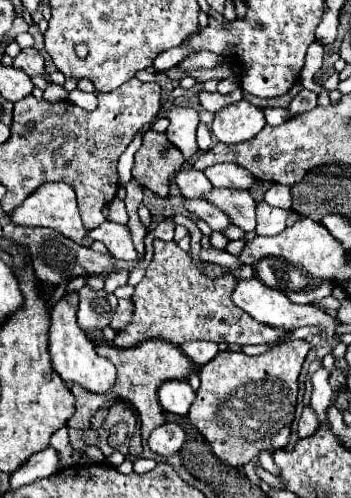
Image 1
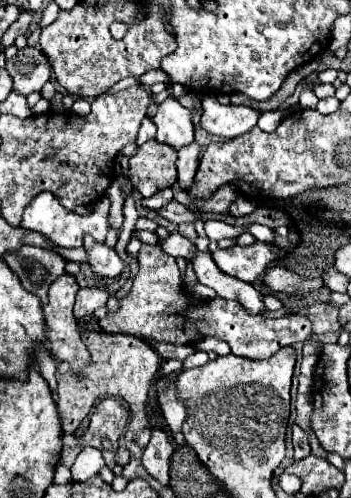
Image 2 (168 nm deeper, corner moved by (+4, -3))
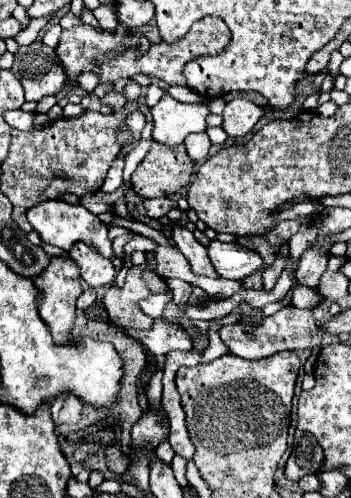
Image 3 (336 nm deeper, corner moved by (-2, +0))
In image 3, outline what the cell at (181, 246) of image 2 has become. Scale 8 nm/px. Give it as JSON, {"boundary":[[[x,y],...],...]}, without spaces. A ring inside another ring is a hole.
{"boundary":[[[134,236],[126,246],[124,246],[124,252],[126,252],[126,258],[132,254],[132,252],[136,252],[136,250],[142,250],[142,252],[152,252],[156,248],[156,242],[154,240],[150,240],[150,238],[146,238],[146,236]]]}

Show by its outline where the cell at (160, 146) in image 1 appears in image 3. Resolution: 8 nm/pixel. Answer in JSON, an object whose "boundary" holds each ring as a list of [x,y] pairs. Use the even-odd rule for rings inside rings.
{"boundary":[[[152,142],[150,152],[146,158],[138,164],[138,168],[132,174],[132,188],[140,198],[158,198],[158,196],[172,196],[178,190],[186,188],[192,182],[194,176],[194,162],[190,160],[186,148],[180,146],[164,146],[160,142]]]}

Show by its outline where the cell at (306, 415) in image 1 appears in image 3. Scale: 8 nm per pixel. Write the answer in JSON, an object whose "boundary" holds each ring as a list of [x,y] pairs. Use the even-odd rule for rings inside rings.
{"boundary":[[[296,430],[294,448],[292,448],[292,454],[286,462],[284,476],[288,480],[298,482],[302,476],[318,474],[322,460],[324,460],[324,452],[320,452],[320,446],[316,444],[316,438],[308,436],[308,432]]]}

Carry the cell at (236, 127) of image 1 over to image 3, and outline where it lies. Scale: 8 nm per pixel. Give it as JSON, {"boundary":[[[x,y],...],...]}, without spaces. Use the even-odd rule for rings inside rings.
{"boundary":[[[238,98],[226,104],[222,116],[224,116],[224,126],[222,126],[224,132],[230,138],[240,138],[246,136],[256,126],[256,122],[264,116],[264,108],[256,106],[250,100]]]}

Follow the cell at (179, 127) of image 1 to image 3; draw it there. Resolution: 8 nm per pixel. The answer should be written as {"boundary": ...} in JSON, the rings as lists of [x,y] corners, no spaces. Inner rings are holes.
{"boundary":[[[164,94],[160,102],[152,108],[154,140],[166,146],[178,146],[188,134],[204,132],[206,116],[210,114],[208,104],[210,100],[204,100],[200,104],[182,104],[170,94]]]}

